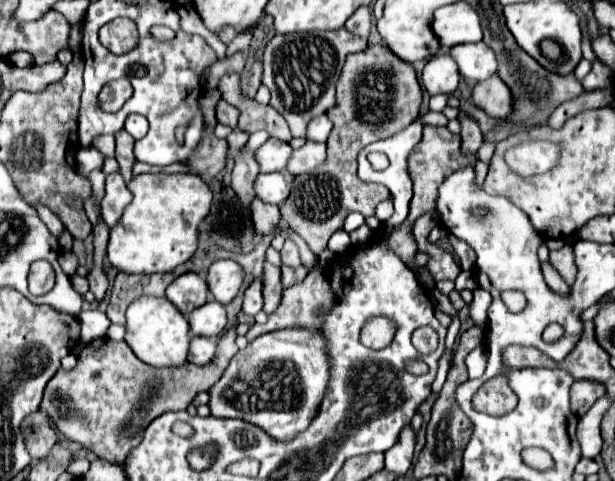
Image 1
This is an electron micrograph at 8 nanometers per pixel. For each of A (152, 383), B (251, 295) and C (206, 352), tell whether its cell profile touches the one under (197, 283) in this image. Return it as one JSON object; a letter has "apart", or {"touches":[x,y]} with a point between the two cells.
{"A":"apart","B":"apart","C":"apart"}

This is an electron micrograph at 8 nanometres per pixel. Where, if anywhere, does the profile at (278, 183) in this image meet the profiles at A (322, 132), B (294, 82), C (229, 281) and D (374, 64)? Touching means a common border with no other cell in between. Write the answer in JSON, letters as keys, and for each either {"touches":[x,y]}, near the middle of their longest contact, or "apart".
{"A":"apart","B":"apart","C":"apart","D":{"touches":[289,192]}}

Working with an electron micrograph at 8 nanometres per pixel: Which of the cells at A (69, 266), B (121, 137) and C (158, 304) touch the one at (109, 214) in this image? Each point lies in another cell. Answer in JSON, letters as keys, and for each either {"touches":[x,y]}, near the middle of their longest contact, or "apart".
{"A":"apart","B":{"touches":[122,177]},"C":"apart"}

